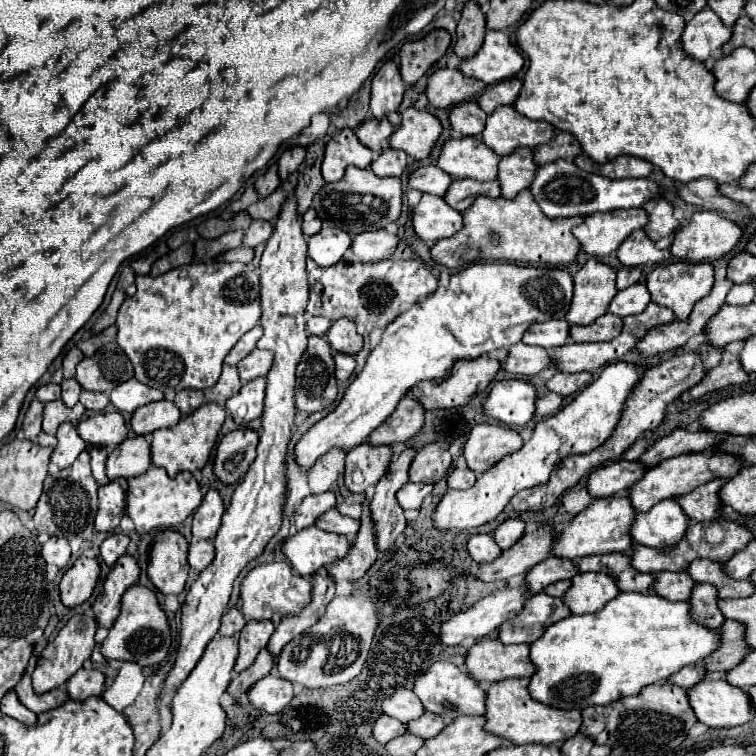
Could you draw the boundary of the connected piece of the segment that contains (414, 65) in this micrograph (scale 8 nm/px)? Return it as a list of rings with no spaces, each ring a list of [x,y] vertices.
[[[445,29],[433,31],[417,41],[407,41],[399,51],[399,71],[403,81],[407,85],[415,85],[433,67],[433,63],[437,63],[447,53],[449,45],[451,35]]]

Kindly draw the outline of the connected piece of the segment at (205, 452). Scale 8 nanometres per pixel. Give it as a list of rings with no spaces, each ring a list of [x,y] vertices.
[[[207,403],[203,407],[199,407],[197,411],[193,411],[191,415],[183,417],[175,427],[167,427],[167,429],[157,429],[153,433],[153,443],[151,443],[151,461],[157,467],[163,467],[167,471],[169,477],[181,473],[181,471],[197,471],[203,469],[203,465],[207,463],[211,449],[215,447],[219,429],[225,421],[225,411],[221,405],[217,403]]]

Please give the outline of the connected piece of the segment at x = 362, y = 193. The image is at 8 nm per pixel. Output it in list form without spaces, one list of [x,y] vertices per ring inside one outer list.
[[[347,167],[345,177],[337,183],[327,183],[313,199],[313,209],[321,215],[323,227],[333,227],[333,221],[361,223],[365,229],[385,229],[391,221],[397,221],[403,211],[403,187],[399,177],[377,177],[369,167]]]

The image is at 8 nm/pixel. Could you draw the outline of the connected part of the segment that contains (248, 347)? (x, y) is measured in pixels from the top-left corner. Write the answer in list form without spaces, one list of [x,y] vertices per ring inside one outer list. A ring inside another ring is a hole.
[[[257,325],[257,327],[251,329],[249,333],[245,333],[245,335],[237,341],[237,345],[229,351],[229,355],[225,357],[225,363],[227,363],[227,365],[235,365],[235,363],[241,361],[243,357],[247,357],[247,355],[255,349],[261,333],[263,333],[263,331],[261,331],[261,325]]]

